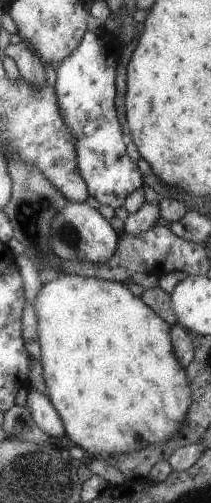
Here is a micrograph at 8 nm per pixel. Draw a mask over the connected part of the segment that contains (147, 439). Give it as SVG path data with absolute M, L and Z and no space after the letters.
M62 274L62 276L58 276L58 278L41 286L32 305L37 318L37 336L41 352L42 376L46 385L46 396L56 409L65 434L70 438L72 445L80 446L92 456L115 456L124 453L136 453L150 445L163 445L179 431L179 425L190 406L191 392L188 390L185 368L179 364L173 353L171 338L169 337L170 325L158 317L149 306L144 305L138 297L133 296L126 284L94 277Z

